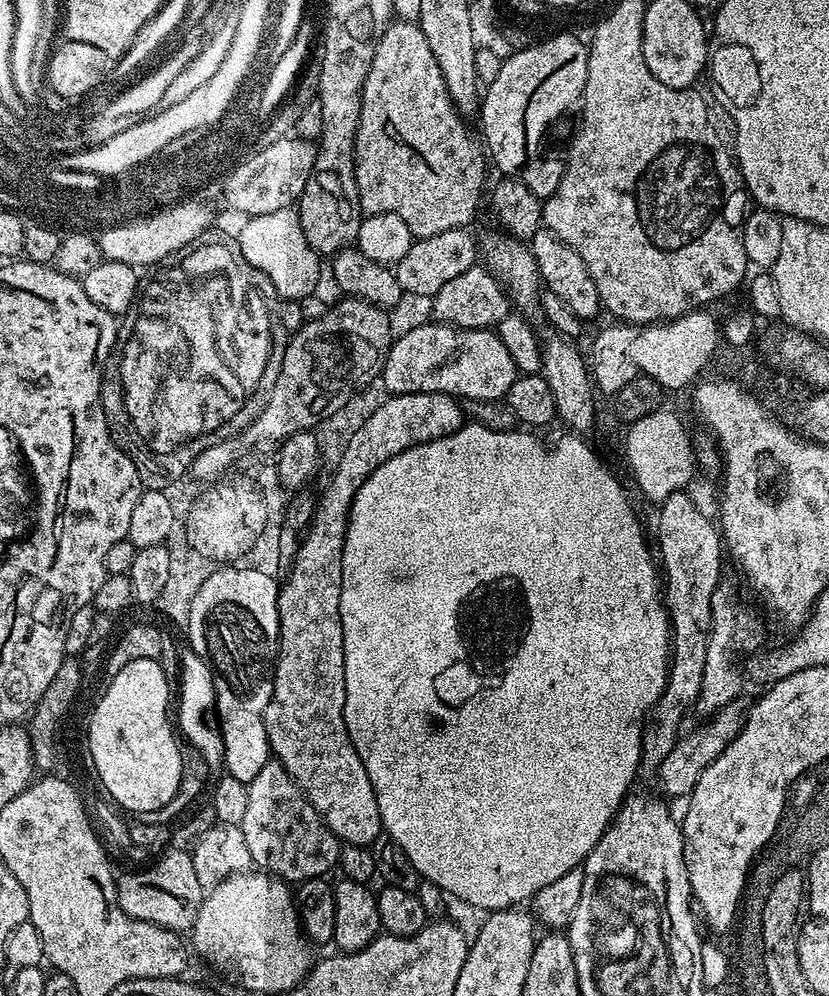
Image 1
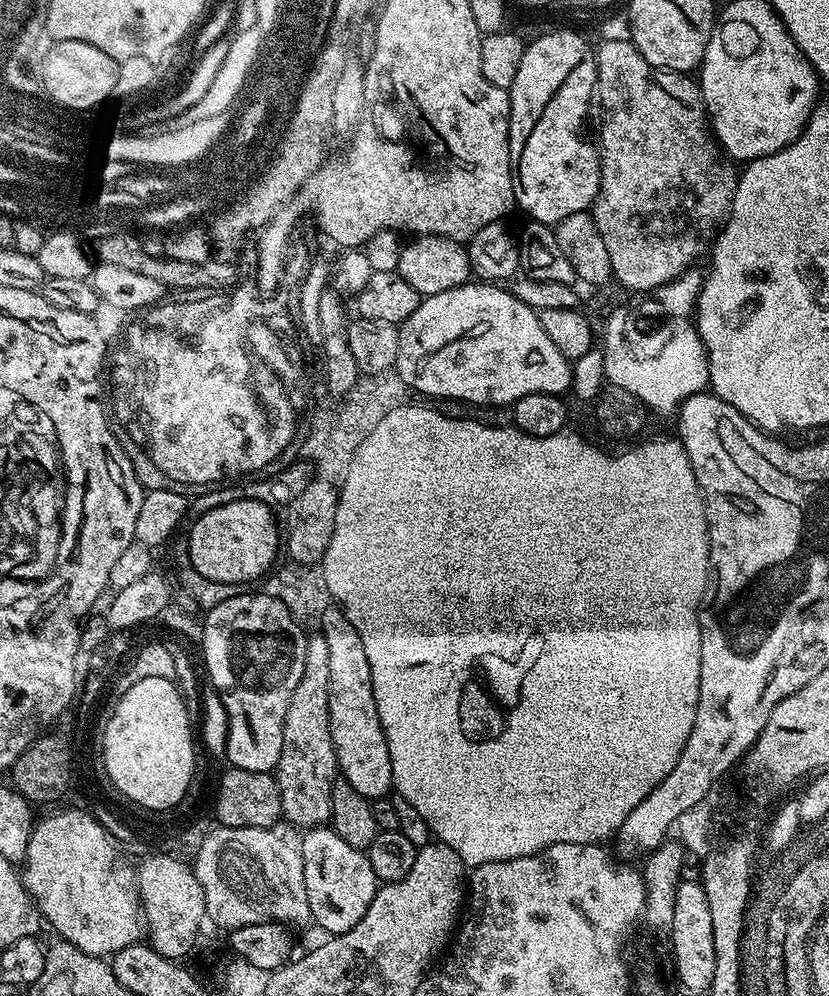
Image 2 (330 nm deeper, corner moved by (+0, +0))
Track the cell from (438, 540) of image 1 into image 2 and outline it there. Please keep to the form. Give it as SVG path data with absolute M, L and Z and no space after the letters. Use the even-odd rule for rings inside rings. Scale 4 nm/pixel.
M409 402L398 410L390 410L385 416L380 417L377 424L371 425L346 465L346 471L342 476L344 485L341 483L338 488L340 501L336 507L334 534L330 538L330 546L322 561L326 585L329 587L331 599L338 605L340 611L346 614L350 626L358 630L358 638L362 638L362 646L366 649L366 662L370 662L370 674L374 686L374 704L378 710L386 746L390 750L390 770L395 795L410 802L428 823L431 835L439 843L453 848L466 866L522 858L546 850L555 844L598 844L607 841L607 836L615 837L626 814L630 814L630 810L634 810L634 806L638 806L638 802L642 802L642 798L646 798L646 794L650 794L650 790L654 790L654 786L658 786L658 782L662 782L662 778L666 778L666 774L674 770L686 746L686 738L690 738L690 730L694 730L694 714L698 706L702 670L700 599L703 596L705 599L709 591L712 567L704 496L700 492L694 470L688 468L680 447L646 448L642 452L646 454L632 456L632 464L628 462L594 464L594 456L588 456L586 452L578 454L578 448L574 448L574 440L569 430L550 434L546 438L538 438L520 431L515 426L495 428L469 420L446 418L430 406L424 405L423 408L420 404Z

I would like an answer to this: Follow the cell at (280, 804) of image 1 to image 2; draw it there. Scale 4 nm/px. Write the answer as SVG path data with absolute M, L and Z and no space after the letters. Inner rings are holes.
M319 634L308 636L306 646L306 662L302 666L302 678L298 678L298 686L294 686L294 694L290 694L290 706L286 706L286 722L282 726L282 754L274 769L276 785L282 798L283 819L297 824L300 830L307 830L329 823L330 794L332 784L338 778L336 763L336 747L330 734L330 649L326 647L326 638Z

